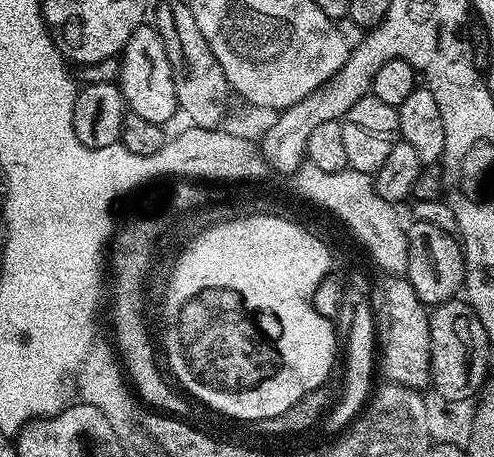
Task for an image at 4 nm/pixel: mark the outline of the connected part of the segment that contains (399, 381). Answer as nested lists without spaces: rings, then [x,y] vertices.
[[[384,275],[380,282],[373,284],[371,286],[371,296],[370,304],[372,307],[372,313],[375,317],[375,327],[376,327],[376,343],[378,346],[378,369],[382,374],[384,372],[383,380],[385,382],[391,383],[393,385],[401,385],[407,389],[415,389],[417,391],[424,391],[429,388],[430,382],[432,380],[432,364],[430,363],[430,323],[428,322],[428,315],[430,312],[429,306],[423,305],[418,299],[418,295],[414,291],[414,287],[408,282],[407,276],[404,275]]]

